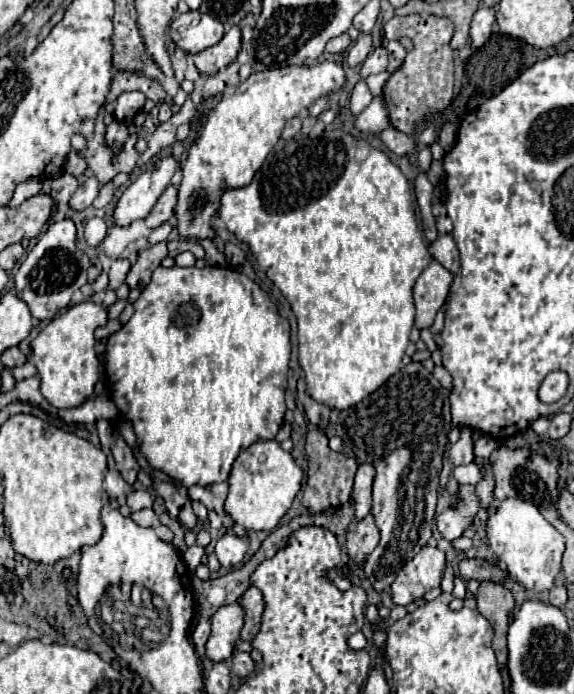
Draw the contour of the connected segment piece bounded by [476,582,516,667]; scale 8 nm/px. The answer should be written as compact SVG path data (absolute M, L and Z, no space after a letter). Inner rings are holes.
M486 582L480 584L480 590L476 594L478 600L478 612L492 624L494 628L494 640L492 648L500 667L506 666L508 650L506 650L506 634L514 618L514 598L512 592L504 584Z

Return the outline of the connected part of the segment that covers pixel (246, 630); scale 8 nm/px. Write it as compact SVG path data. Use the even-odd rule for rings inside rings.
M250 586L244 592L240 604L246 610L246 622L244 622L244 628L242 628L242 640L250 642L260 632L262 612L264 612L264 596L262 596L262 592L258 592L258 588Z

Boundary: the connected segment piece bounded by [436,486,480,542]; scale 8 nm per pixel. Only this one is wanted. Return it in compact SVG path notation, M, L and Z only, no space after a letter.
M460 486L460 500L456 506L442 512L436 520L440 534L446 540L456 540L464 534L464 530L474 522L480 510L480 498L474 492L474 486Z

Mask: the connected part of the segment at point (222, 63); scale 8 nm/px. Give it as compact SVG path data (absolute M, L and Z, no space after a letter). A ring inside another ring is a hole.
M234 25L216 46L210 46L210 48L194 54L194 64L202 74L212 74L212 68L222 70L228 64L232 64L240 52L240 48L242 48L240 26Z

